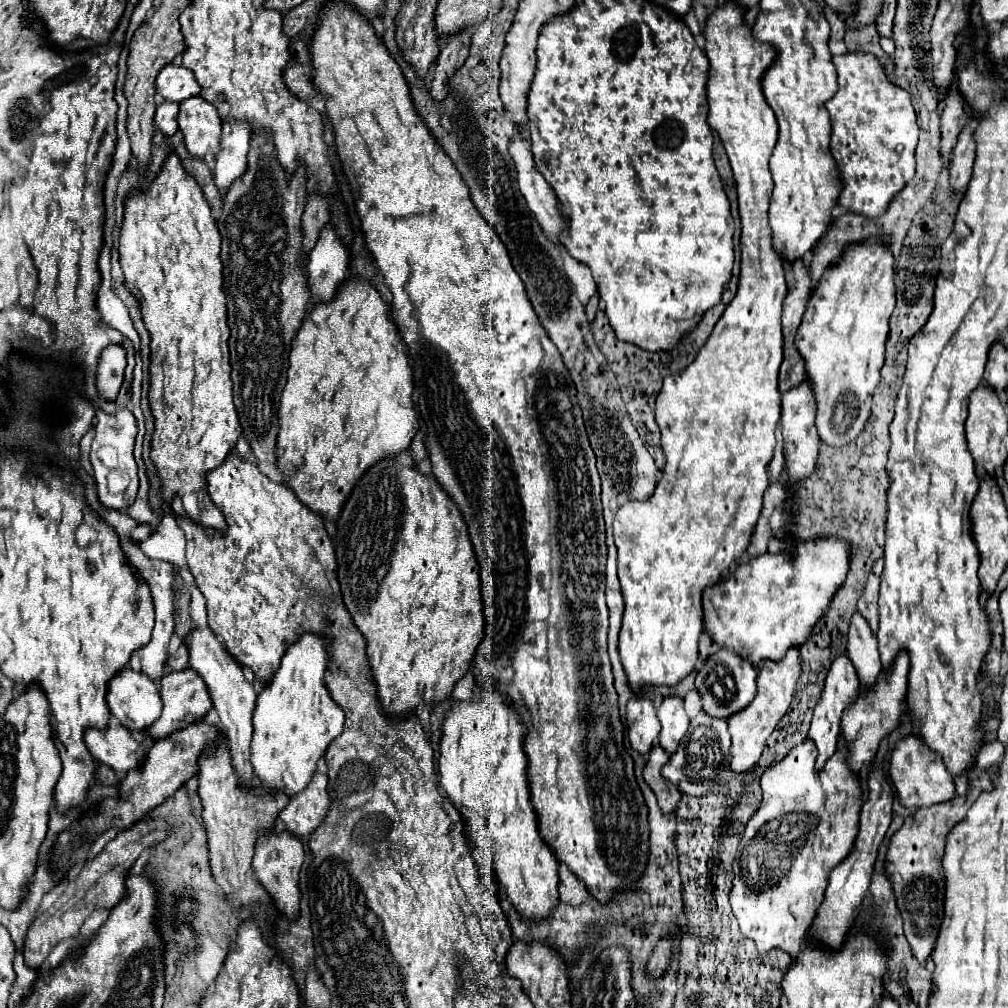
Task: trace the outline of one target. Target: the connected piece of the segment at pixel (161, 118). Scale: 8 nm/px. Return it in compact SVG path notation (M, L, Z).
M160 103L154 115L154 123L164 137L172 137L178 131L178 103Z

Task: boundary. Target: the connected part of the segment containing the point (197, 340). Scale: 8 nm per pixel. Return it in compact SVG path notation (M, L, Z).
M170 155L146 193L130 195L124 203L124 221L120 229L120 265L124 269L124 285L138 299L142 321L150 333L150 391L148 403L154 417L154 435L150 461L160 479L160 499L170 507L172 493L182 499L186 515L216 531L226 527L224 517L210 501L206 491L206 473L220 467L242 435L238 415L232 403L230 353L226 325L226 295L222 289L220 233L212 221L210 207L202 189L190 177L180 159Z

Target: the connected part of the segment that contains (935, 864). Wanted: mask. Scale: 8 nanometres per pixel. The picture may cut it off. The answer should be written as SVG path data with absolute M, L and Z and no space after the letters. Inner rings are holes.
M986 743L980 753L974 769L968 775L968 791L962 799L952 799L946 803L938 803L932 807L918 809L914 815L910 815L904 825L892 835L888 853L886 853L886 875L892 881L892 889L896 895L896 905L900 909L900 915L904 919L904 933L906 939L912 947L914 957L918 959L920 965L926 963L930 957L936 937L938 937L938 917L942 917L942 897L944 897L944 873L942 873L942 855L944 855L944 845L946 845L946 835L950 829L960 823L970 809L970 805L980 797L980 793L990 791L994 787L992 777L998 773L998 767L1002 763L1004 747L1002 743Z

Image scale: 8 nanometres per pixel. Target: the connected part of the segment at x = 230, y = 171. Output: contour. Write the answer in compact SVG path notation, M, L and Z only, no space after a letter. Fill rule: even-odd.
M226 121L222 123L220 151L216 155L216 167L212 171L218 191L228 191L232 183L246 171L246 153L250 141L250 127L246 123Z

